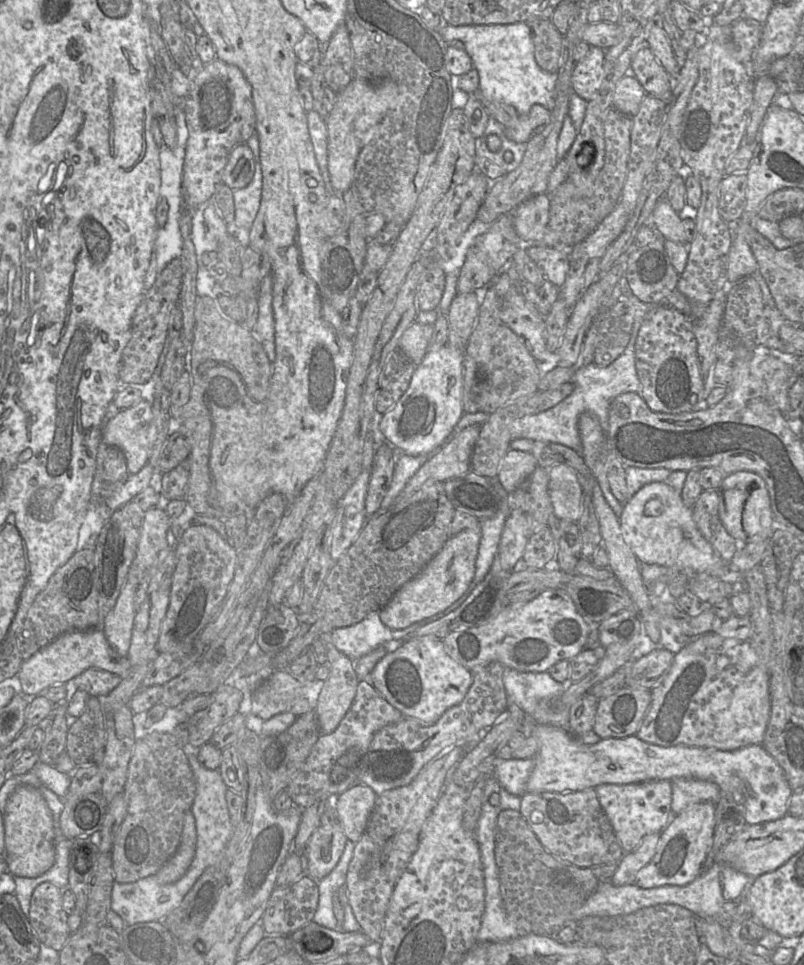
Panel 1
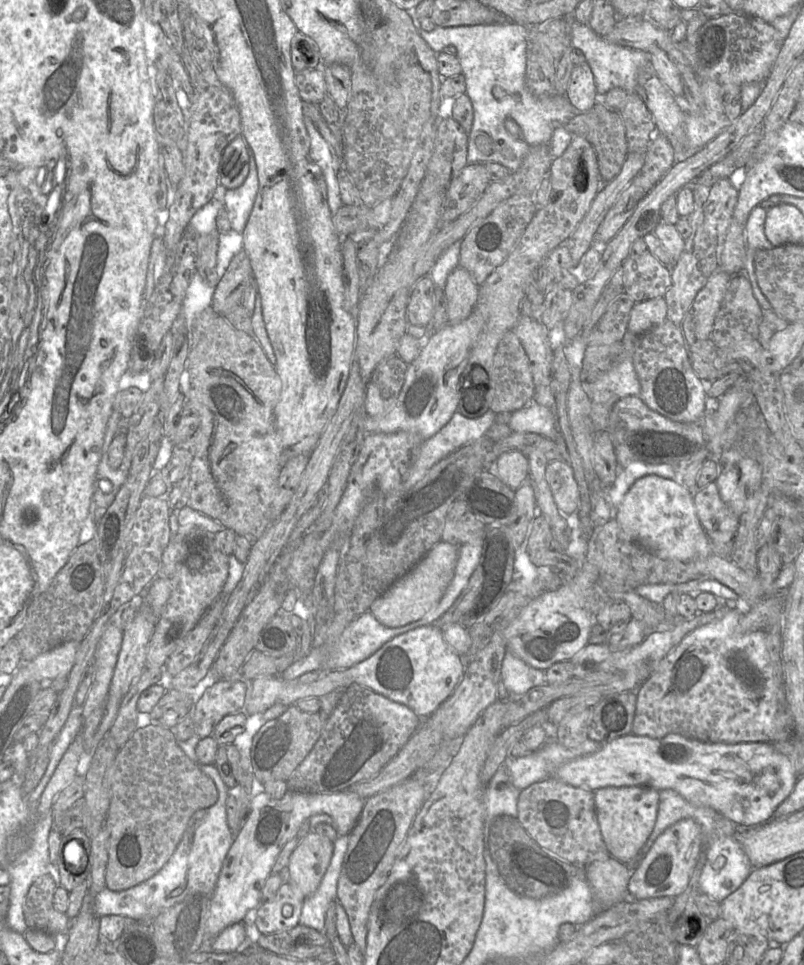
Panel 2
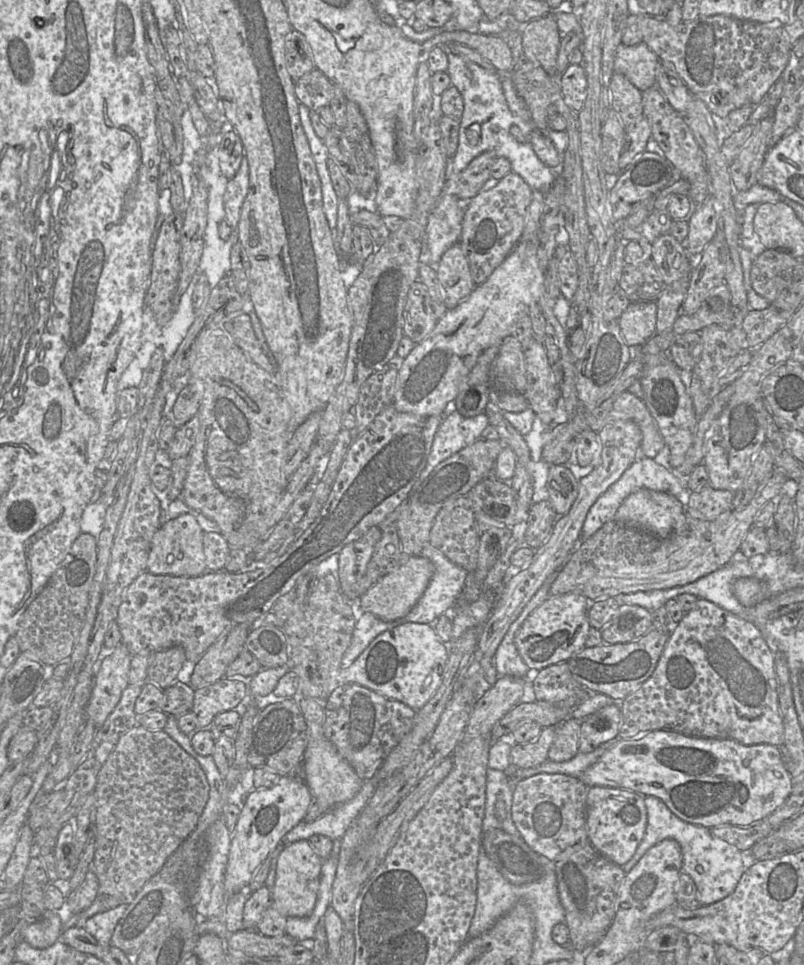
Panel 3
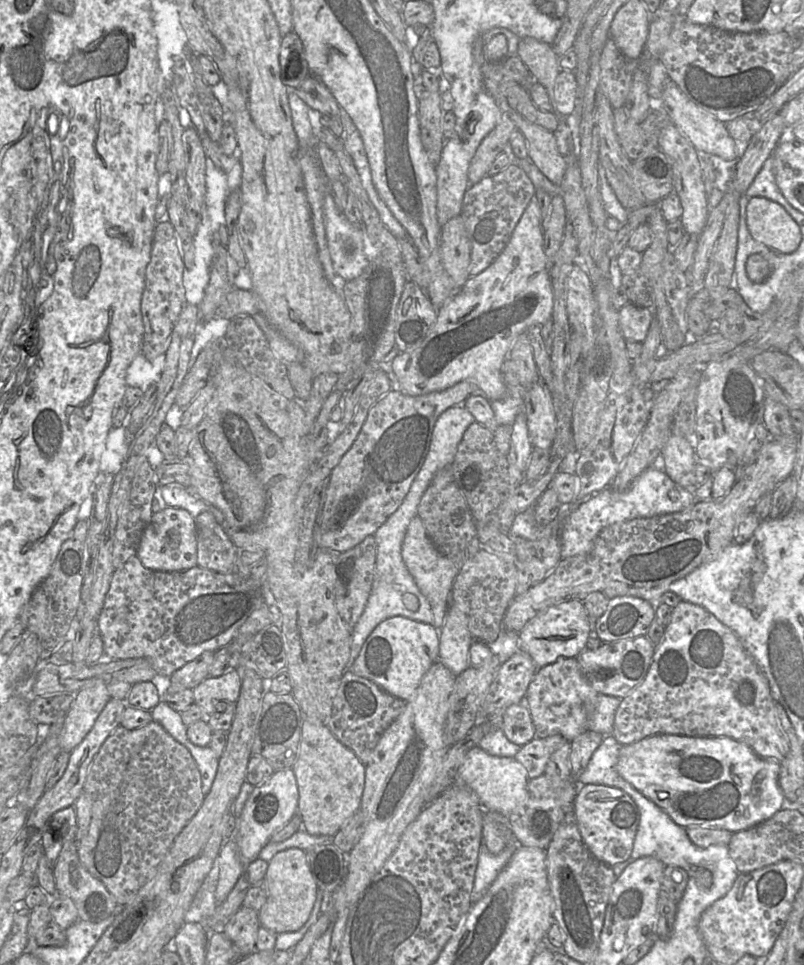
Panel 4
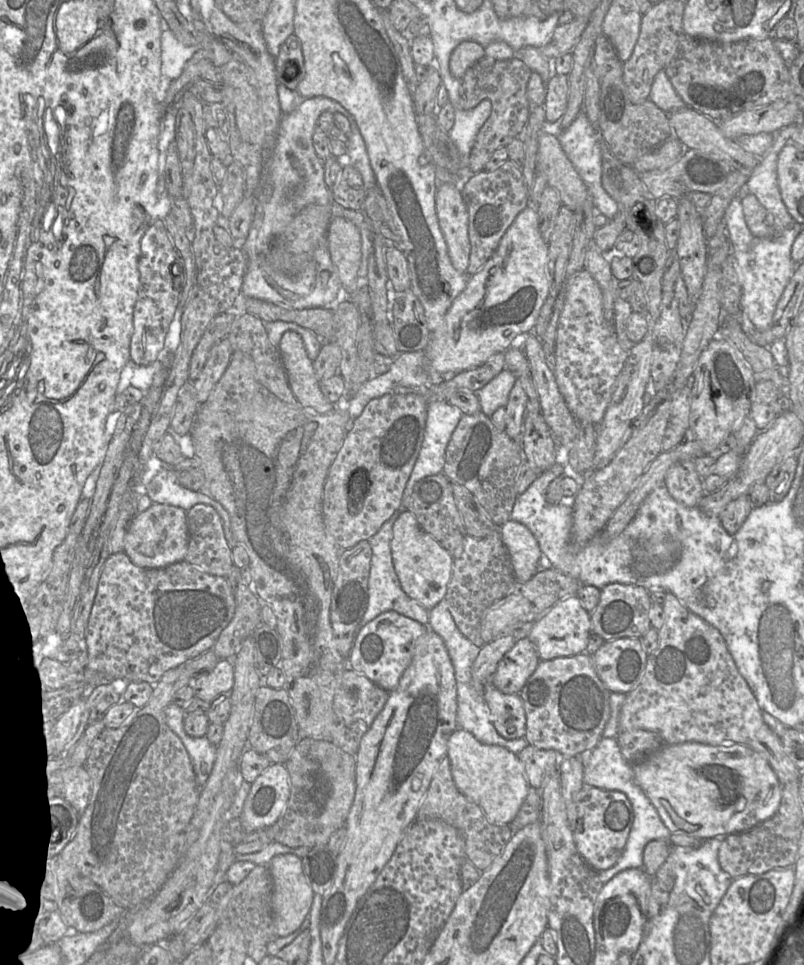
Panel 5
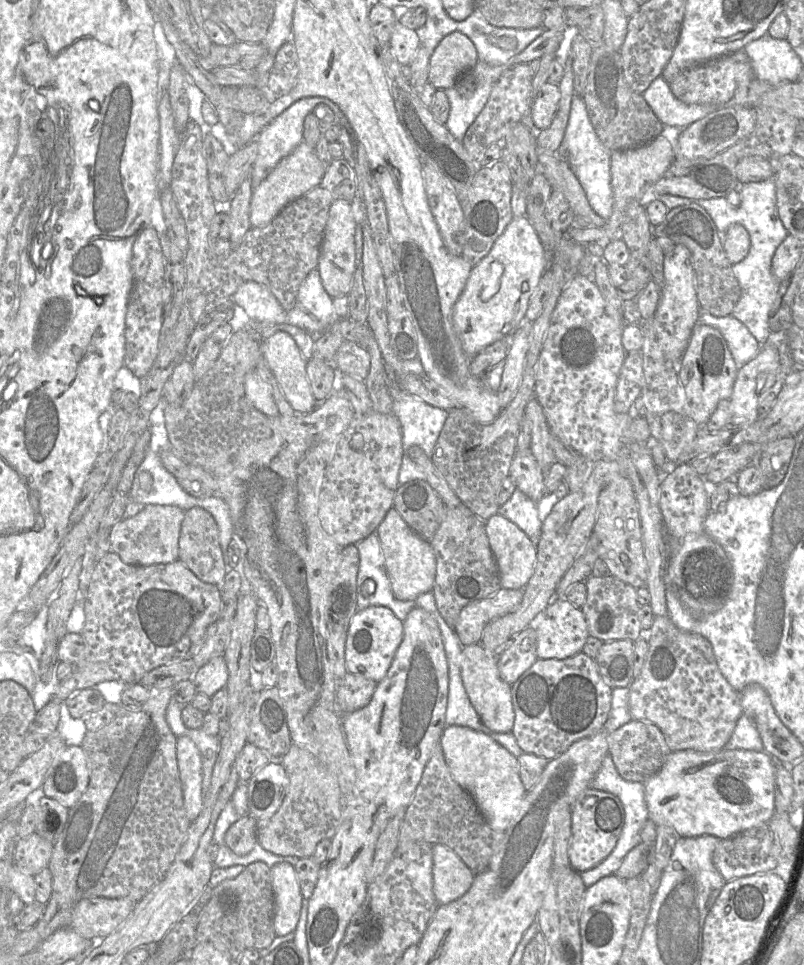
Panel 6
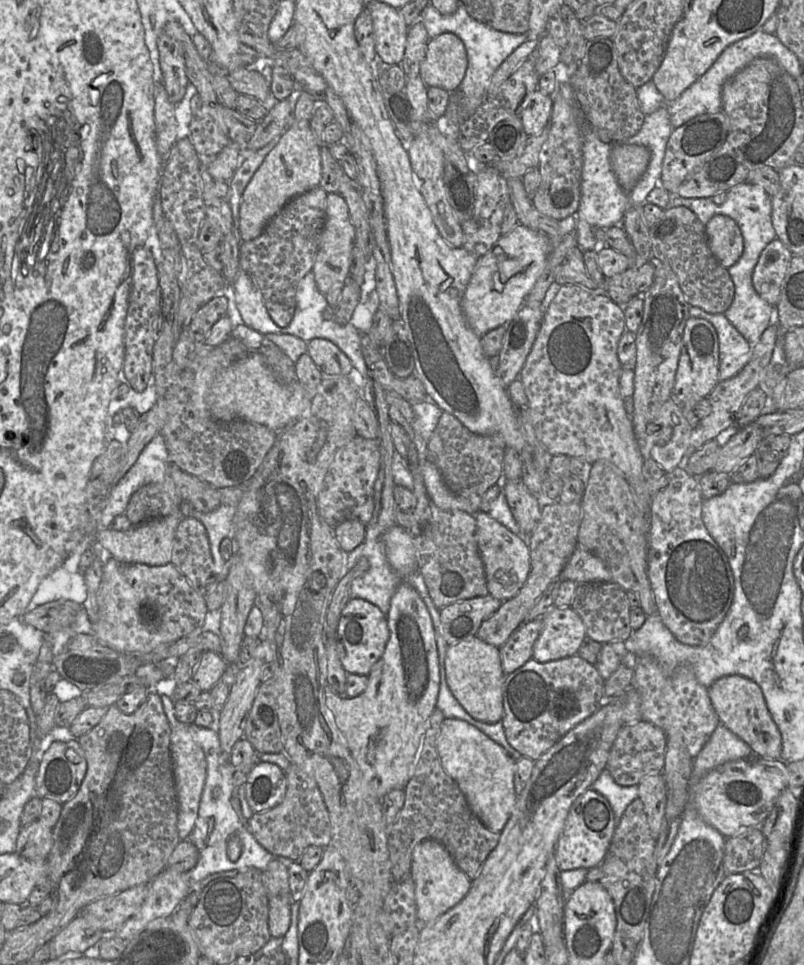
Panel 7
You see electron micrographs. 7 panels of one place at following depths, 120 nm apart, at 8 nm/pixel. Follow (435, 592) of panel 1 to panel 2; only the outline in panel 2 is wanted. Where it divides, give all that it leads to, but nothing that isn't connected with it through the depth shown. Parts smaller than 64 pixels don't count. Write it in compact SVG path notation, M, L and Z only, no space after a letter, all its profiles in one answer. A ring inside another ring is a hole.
M440 541L405 575L395 581L370 606L369 612L384 626L397 628L420 619L443 596L453 579L459 546Z

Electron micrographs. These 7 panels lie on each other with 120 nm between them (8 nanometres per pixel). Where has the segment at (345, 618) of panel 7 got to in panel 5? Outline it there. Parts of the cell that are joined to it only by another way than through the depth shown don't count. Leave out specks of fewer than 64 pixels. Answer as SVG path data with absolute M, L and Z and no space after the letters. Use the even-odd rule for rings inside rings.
M396 611L383 612L363 627L357 626L348 666L385 690L391 691L397 687L402 674L410 665L416 642L427 629L428 625L423 625Z

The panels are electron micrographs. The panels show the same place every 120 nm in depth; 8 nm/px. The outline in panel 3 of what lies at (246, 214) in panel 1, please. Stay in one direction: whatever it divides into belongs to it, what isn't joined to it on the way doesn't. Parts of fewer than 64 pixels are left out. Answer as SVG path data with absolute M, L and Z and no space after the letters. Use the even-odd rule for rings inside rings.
M244 156L236 175L228 181L224 194L226 220L233 229L237 229L243 203L249 192L249 164Z

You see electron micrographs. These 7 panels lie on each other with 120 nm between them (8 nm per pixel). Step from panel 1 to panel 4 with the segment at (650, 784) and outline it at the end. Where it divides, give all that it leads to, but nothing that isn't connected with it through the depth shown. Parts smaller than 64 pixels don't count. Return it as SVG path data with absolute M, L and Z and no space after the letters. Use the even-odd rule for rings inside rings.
M601 784L579 785L574 800L574 814L581 837L595 858L613 866L630 857L640 821L640 811L625 791Z

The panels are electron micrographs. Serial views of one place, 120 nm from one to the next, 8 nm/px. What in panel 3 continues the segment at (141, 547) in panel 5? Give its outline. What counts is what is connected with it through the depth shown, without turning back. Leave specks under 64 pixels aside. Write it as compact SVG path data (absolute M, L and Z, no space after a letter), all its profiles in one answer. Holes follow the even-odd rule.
M187 513L161 524L151 542L147 571L153 574L186 577L200 576L207 572L203 551L203 534L204 531L196 518Z

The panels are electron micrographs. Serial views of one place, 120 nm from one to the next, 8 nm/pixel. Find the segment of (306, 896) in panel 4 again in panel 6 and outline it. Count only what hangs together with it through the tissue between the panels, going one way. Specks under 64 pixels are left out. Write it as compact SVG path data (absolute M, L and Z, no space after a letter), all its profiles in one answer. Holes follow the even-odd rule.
M281 862L272 867L274 887L274 930L277 936L295 931L303 896L295 866Z

